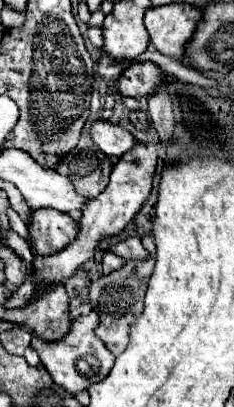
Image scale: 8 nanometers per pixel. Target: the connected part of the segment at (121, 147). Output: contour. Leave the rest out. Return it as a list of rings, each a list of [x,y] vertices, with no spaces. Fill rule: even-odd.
[[[103,119],[93,121],[91,139],[105,155],[111,157],[121,157],[123,153],[131,151],[135,145],[135,137],[127,129]]]

